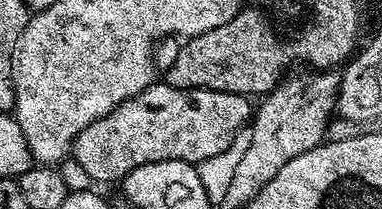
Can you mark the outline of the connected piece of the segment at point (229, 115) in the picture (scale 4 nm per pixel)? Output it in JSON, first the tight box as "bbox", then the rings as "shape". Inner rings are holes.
{"bbox":[70,83,254,183],"shape":[[[153,83],[83,129],[72,143],[70,157],[85,169],[93,183],[123,182],[134,167],[146,163],[199,163],[226,151],[238,131],[251,122],[254,105],[248,101],[251,100],[242,93],[179,89],[167,83]]]}

